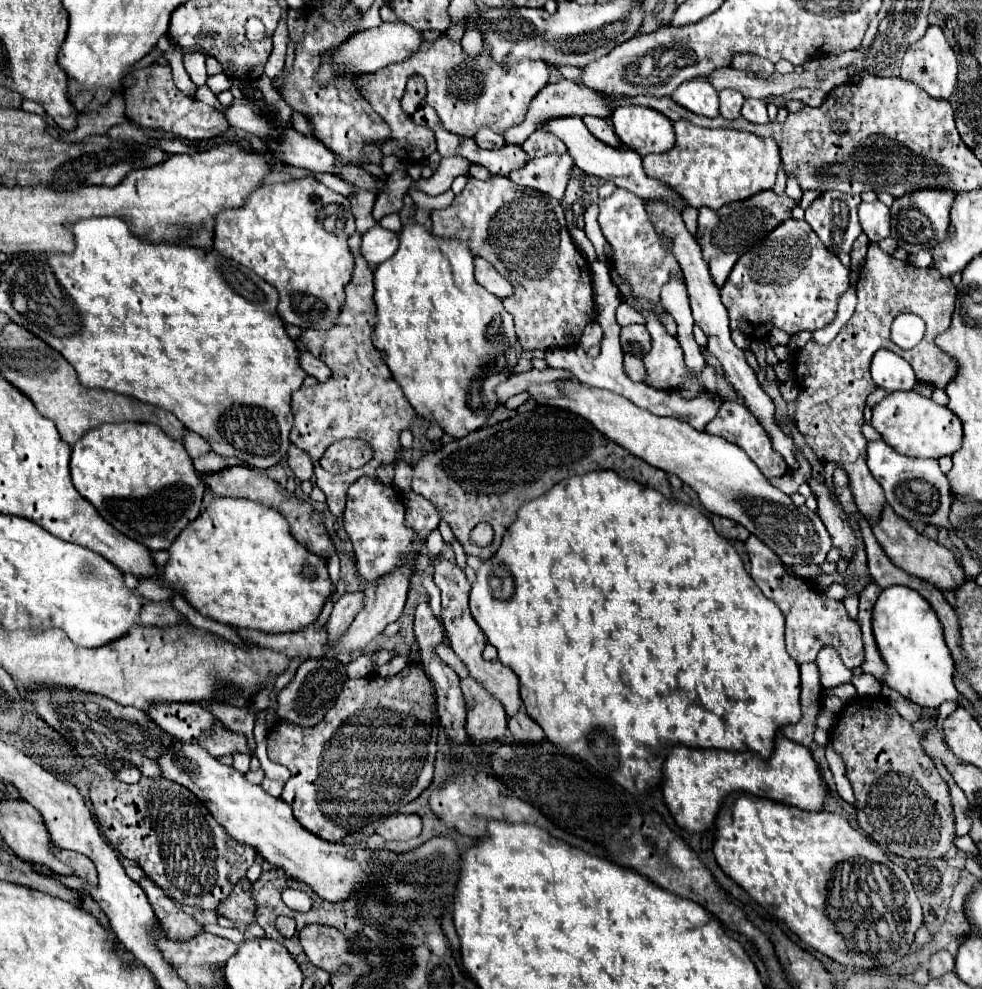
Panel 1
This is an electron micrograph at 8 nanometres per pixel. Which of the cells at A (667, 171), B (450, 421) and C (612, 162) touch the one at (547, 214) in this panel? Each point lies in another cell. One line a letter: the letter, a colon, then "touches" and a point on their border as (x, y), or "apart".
A: apart
B: touches (457, 239)
C: apart

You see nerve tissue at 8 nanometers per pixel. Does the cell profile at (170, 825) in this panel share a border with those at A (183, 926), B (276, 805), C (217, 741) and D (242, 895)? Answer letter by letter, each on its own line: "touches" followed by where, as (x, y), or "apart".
A: touches (162, 889)
B: touches (211, 813)
C: apart
D: touches (229, 893)

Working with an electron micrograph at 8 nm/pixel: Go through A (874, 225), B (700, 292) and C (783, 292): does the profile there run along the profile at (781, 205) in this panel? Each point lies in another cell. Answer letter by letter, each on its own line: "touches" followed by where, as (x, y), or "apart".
A: apart
B: touches (707, 264)
C: touches (752, 247)

